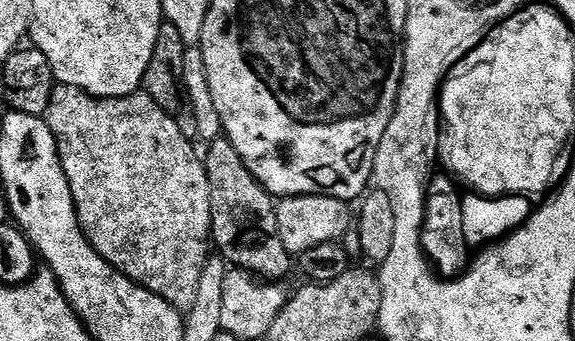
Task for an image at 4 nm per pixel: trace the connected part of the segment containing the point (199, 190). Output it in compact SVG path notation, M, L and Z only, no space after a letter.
M58 84L54 89L52 98L48 102L48 110L44 117L46 125L52 130L52 134L58 143L58 153L62 159L62 169L68 178L68 186L72 190L74 209L78 212L78 221L82 227L82 233L88 238L88 242L102 255L113 268L146 288L152 294L164 298L173 308L179 310L189 309L196 299L196 290L200 283L201 272L205 268L208 259L206 244L211 243L210 223L212 222L212 202L208 190L208 174L206 165L200 152L194 149L195 145L181 133L177 119L165 112L160 106L145 94L121 96L111 100L99 100L96 96L89 96L78 88L67 84Z

